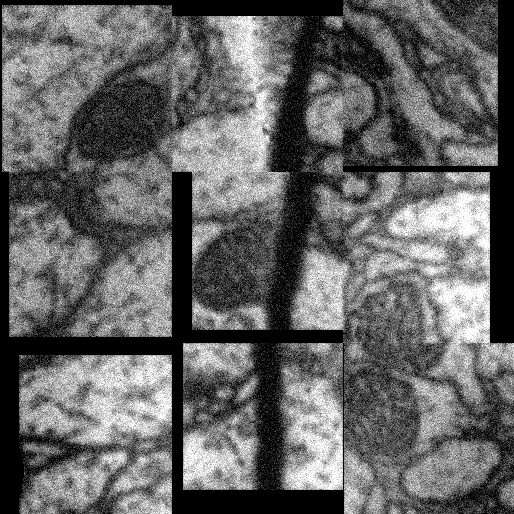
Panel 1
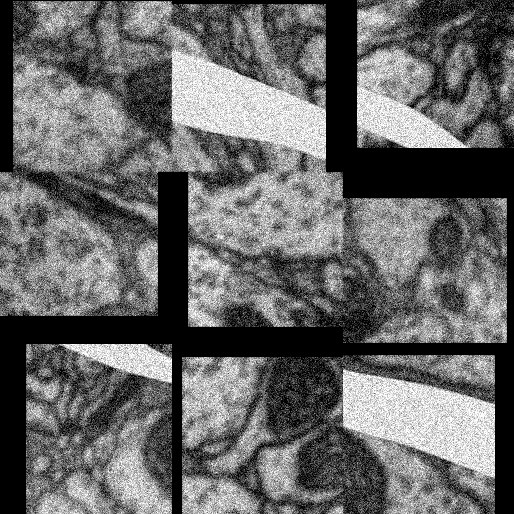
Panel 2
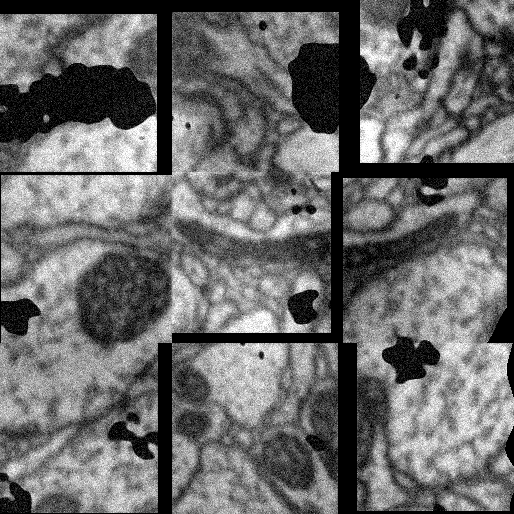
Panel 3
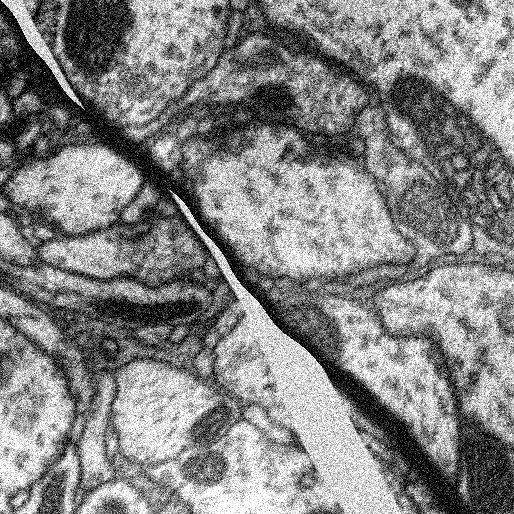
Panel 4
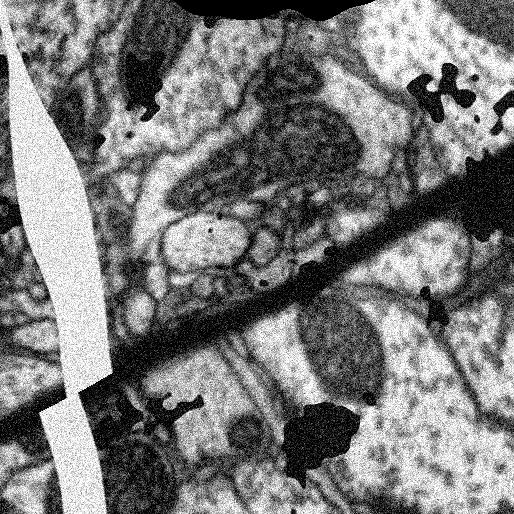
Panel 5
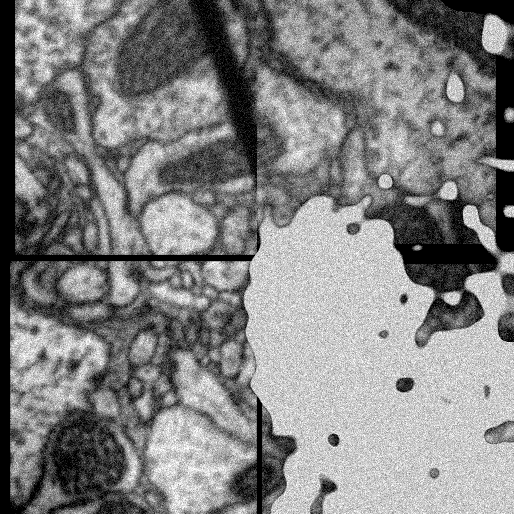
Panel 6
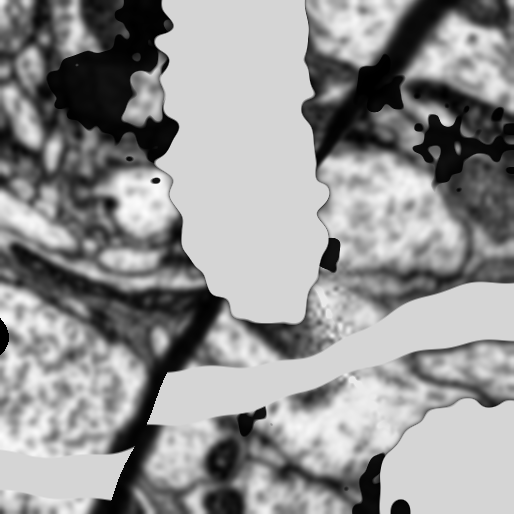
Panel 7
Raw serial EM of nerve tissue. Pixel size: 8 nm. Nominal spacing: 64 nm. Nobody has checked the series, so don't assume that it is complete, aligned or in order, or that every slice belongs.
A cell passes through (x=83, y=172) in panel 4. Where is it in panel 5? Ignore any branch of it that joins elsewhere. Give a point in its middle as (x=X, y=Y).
(x=207, y=240)

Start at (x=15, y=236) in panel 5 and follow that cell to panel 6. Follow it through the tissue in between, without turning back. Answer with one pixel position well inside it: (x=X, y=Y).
(x=77, y=173)

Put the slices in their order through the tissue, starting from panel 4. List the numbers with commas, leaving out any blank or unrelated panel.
4, 7, 3, 2, 6, 5, 1

